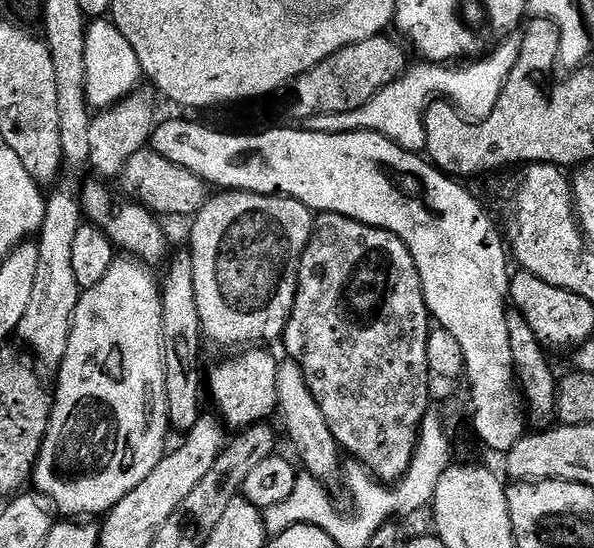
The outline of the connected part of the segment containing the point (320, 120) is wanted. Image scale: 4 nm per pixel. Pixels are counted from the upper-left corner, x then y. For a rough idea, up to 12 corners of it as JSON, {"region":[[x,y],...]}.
{"region":[[506,39],[463,69],[419,64],[364,107],[314,133],[368,129],[425,150],[431,99],[483,121],[518,58]]}

